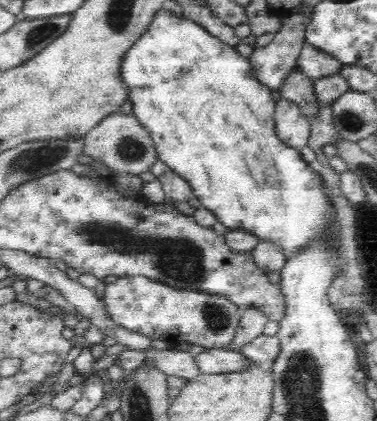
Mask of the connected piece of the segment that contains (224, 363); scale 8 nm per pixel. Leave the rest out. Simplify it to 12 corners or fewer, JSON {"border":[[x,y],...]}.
{"border":[[200,349],[202,374],[240,372],[251,360],[240,351]]}

